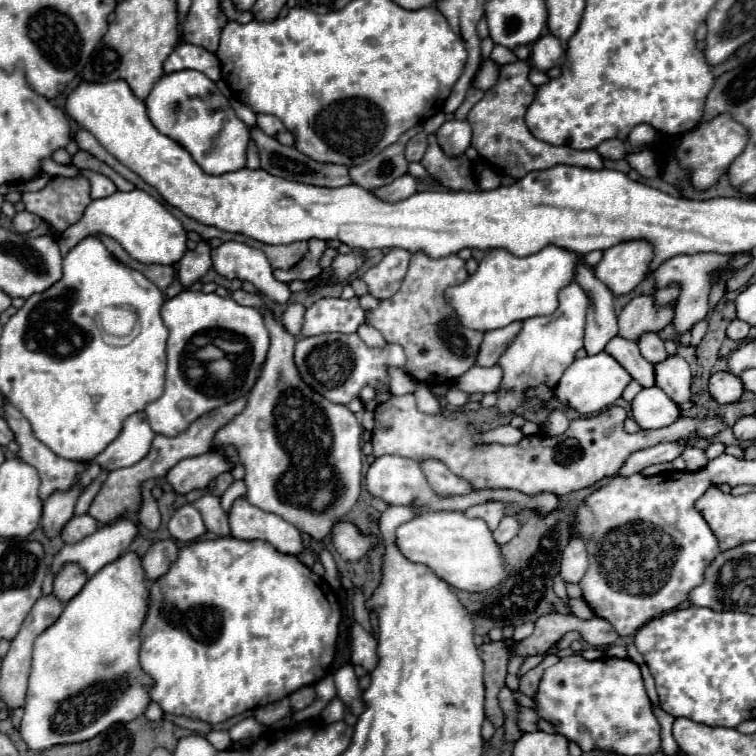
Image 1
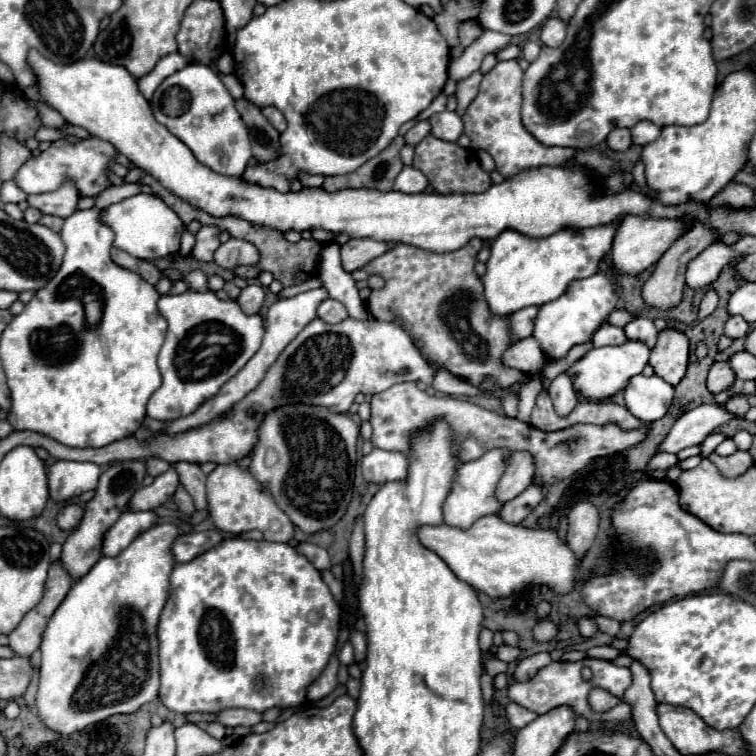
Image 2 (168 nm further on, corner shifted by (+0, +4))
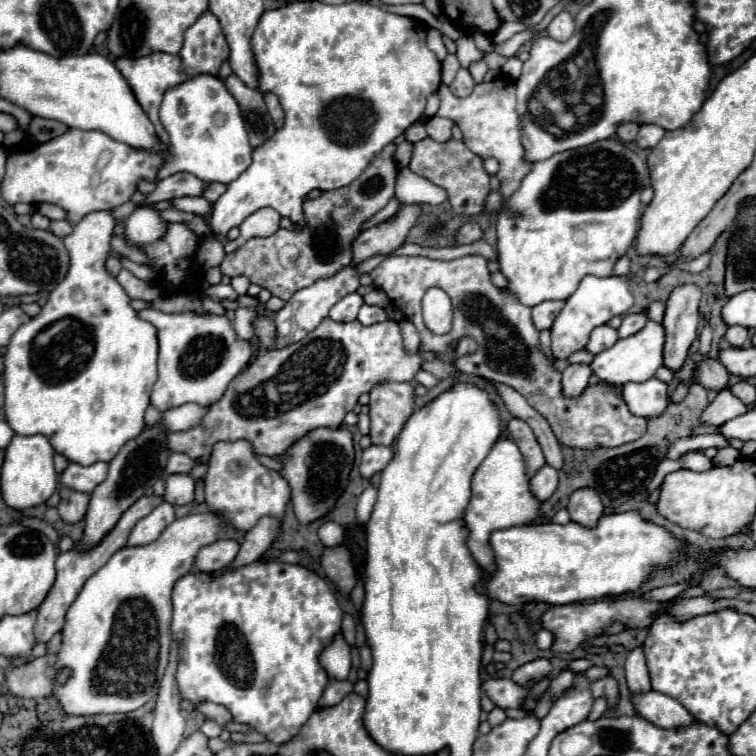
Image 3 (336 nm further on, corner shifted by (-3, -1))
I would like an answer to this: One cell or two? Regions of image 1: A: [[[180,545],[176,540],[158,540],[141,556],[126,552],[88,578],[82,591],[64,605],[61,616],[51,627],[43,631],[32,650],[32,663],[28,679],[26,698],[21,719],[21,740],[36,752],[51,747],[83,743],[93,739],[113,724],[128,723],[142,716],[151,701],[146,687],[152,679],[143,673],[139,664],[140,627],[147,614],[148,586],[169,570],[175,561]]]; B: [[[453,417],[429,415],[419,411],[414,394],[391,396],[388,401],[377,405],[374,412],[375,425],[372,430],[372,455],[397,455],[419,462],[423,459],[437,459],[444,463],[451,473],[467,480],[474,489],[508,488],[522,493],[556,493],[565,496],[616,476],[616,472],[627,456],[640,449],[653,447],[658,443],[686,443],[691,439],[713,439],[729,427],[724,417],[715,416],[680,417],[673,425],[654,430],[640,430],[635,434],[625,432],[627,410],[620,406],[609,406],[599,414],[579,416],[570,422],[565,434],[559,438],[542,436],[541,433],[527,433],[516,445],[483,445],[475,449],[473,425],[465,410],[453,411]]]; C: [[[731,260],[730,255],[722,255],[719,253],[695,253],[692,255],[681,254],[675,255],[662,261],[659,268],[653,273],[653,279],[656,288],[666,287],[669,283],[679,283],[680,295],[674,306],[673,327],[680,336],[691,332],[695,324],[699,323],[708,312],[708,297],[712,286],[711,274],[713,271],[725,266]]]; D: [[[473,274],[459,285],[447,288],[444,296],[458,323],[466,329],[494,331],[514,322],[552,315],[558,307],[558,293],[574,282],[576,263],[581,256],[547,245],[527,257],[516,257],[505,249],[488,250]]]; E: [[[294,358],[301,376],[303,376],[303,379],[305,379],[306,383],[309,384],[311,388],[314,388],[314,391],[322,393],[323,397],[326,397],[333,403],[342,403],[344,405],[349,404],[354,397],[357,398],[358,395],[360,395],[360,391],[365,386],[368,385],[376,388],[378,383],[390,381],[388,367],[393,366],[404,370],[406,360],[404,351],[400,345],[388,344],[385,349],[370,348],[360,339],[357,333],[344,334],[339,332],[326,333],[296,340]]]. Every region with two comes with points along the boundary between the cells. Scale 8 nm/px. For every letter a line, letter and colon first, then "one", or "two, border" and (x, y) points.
A: two, border (140, 556), (139, 567), (143, 576), (149, 582)
B: one
C: one
D: one
E: one

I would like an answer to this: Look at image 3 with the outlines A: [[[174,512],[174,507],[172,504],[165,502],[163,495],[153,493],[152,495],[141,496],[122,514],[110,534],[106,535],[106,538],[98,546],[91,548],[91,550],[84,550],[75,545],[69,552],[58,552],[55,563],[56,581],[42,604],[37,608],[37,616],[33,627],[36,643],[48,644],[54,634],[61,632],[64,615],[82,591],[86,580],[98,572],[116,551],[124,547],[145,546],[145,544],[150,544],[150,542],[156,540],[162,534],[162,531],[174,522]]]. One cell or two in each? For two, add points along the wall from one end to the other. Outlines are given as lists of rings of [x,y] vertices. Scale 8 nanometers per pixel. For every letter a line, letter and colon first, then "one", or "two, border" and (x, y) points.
A: two, border (164, 501), (142, 517), (131, 528), (124, 544), (125, 546)

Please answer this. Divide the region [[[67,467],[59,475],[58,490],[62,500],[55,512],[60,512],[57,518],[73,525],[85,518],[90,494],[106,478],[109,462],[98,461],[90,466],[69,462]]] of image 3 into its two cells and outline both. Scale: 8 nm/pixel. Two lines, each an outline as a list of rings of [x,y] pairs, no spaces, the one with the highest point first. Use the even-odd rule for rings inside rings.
[[[98,461],[90,464],[90,466],[69,462],[67,467],[59,475],[59,485],[69,490],[90,495],[96,486],[106,478],[109,462]]]
[[[59,485],[58,490],[62,500],[55,509],[55,512],[60,512],[57,518],[62,519],[69,525],[83,521],[90,501],[90,495],[69,490],[62,485]]]

